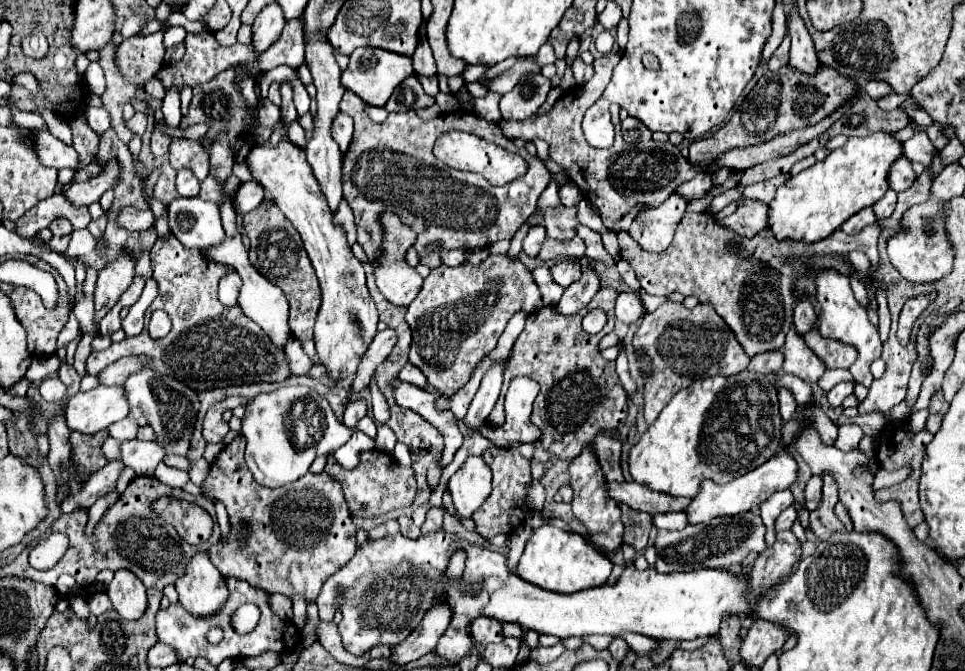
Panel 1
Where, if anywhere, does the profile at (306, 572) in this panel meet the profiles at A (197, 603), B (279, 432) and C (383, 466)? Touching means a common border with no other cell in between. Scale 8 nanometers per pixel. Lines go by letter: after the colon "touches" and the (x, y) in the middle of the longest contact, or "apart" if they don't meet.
A: touches (216, 567)
B: touches (254, 477)
C: touches (341, 489)

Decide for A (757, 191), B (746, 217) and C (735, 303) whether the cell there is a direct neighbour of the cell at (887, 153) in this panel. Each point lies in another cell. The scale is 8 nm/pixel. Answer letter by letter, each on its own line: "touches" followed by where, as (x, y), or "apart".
A: touches (777, 188)
B: touches (767, 215)
C: touches (800, 241)

